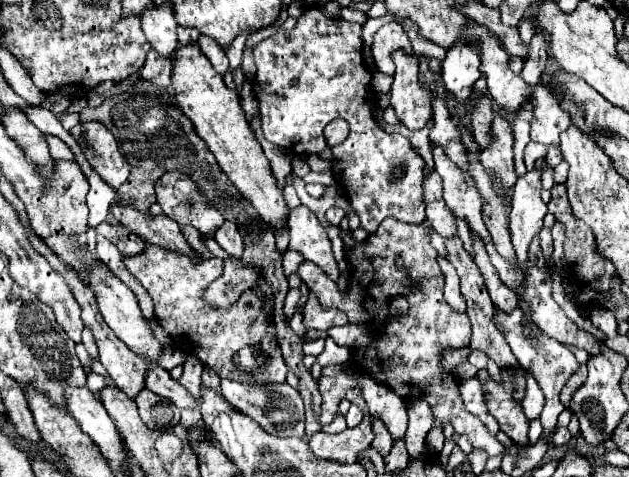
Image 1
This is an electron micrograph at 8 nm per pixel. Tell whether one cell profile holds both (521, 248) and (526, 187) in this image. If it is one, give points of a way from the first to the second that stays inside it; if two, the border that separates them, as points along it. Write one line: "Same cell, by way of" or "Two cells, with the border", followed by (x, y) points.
Same cell, by way of (523, 242)

